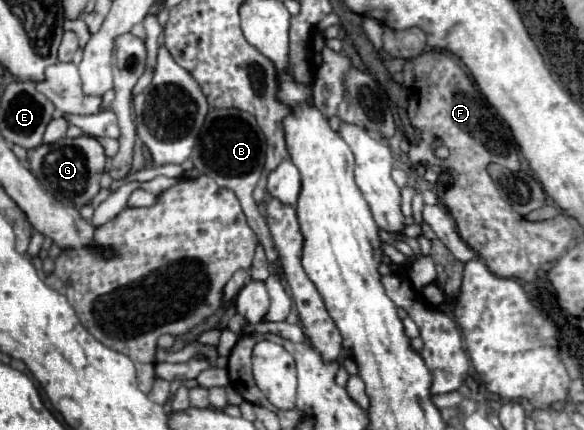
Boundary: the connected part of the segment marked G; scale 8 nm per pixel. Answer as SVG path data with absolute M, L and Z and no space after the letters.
M89 136L81 138L61 138L55 144L43 144L31 150L29 156L29 168L41 182L41 186L53 194L59 202L65 206L81 208L93 200L93 196L99 192L99 178L105 170L107 158L103 152L103 146Z

